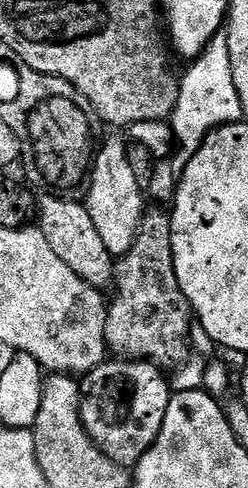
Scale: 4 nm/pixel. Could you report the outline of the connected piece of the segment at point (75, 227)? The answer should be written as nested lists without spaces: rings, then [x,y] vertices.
[[[41,195],[38,200],[38,227],[40,233],[50,242],[54,254],[78,274],[90,286],[104,290],[113,283],[116,274],[116,260],[106,250],[106,242],[102,242],[98,230],[94,227],[94,218],[90,218],[87,207],[76,198],[66,196]]]

